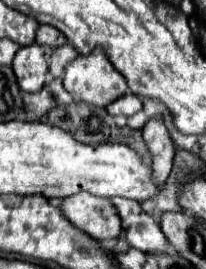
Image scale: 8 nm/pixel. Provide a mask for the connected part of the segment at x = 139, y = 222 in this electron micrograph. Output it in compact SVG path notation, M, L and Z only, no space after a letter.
M110 198L110 202L116 206L122 218L122 228L132 248L138 248L142 252L166 252L168 250L168 240L162 234L160 224L156 224L156 220L142 210L140 202L134 202L128 198L126 200Z

